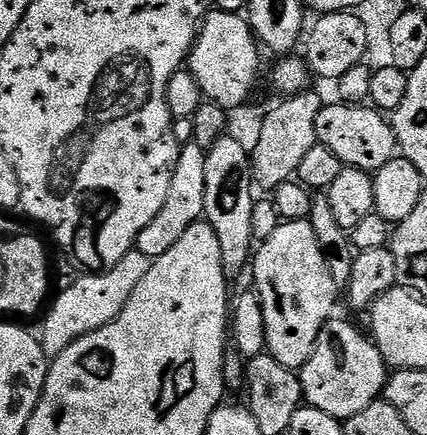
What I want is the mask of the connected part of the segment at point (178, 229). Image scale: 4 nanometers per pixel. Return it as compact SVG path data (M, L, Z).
M193 142L180 147L173 178L169 178L169 195L165 197L165 202L157 213L157 218L153 218L153 222L149 222L149 226L145 226L145 230L141 230L141 234L137 234L134 251L145 254L151 261L161 258L161 254L166 254L184 236L185 230L189 230L189 226L203 220L206 157L207 149L197 146Z

